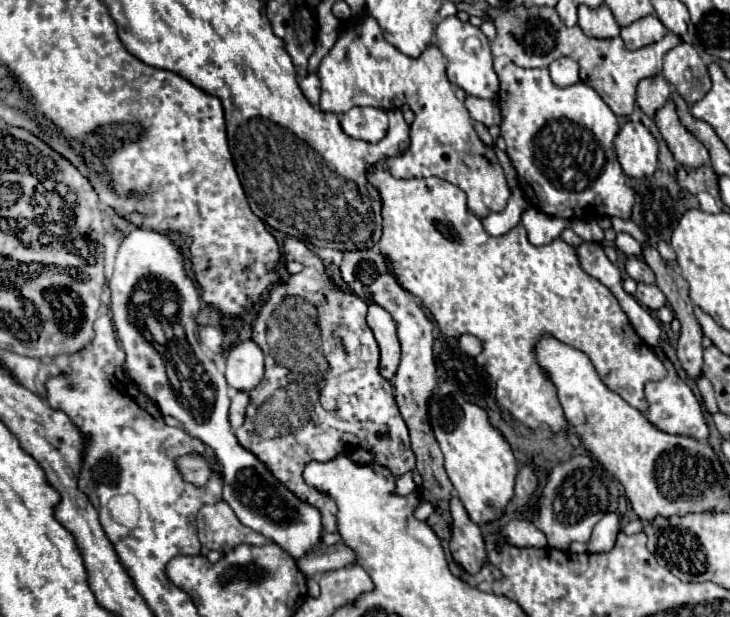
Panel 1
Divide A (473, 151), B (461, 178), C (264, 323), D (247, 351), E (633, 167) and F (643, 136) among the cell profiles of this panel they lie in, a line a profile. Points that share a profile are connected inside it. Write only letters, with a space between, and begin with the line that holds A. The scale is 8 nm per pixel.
A B
C
D
E F

